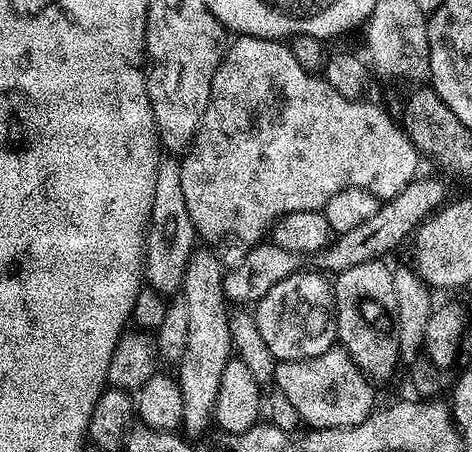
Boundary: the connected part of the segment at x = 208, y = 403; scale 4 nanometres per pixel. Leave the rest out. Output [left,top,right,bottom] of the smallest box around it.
[178,245,233,431]

